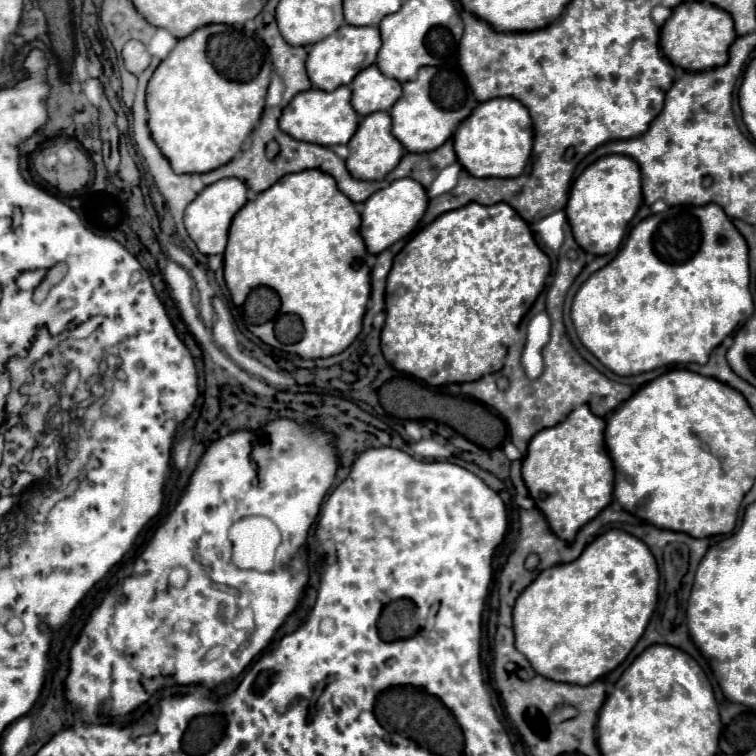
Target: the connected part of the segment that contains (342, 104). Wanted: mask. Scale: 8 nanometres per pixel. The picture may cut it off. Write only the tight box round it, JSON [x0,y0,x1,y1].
[280,87,358,147]

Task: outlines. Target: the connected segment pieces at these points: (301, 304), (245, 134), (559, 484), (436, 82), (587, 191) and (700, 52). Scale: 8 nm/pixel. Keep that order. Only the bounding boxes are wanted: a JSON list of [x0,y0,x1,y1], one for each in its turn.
[[224,169,370,359],[146,25,272,173],[522,405,614,543],[392,67,478,153],[566,155,642,255],[660,1,736,71]]

